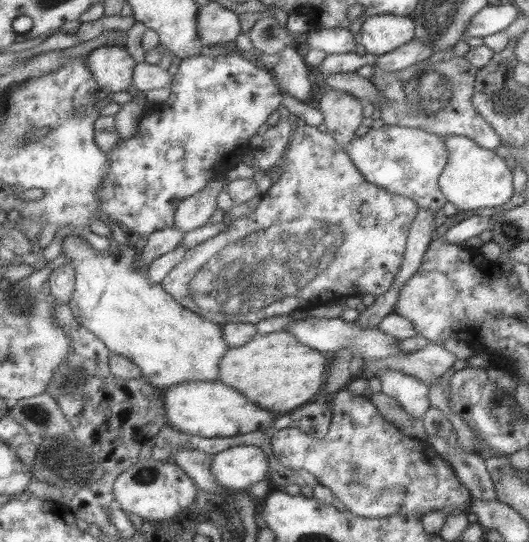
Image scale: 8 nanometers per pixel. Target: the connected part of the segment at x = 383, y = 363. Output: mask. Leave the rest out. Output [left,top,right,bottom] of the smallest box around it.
[361,343,456,385]

